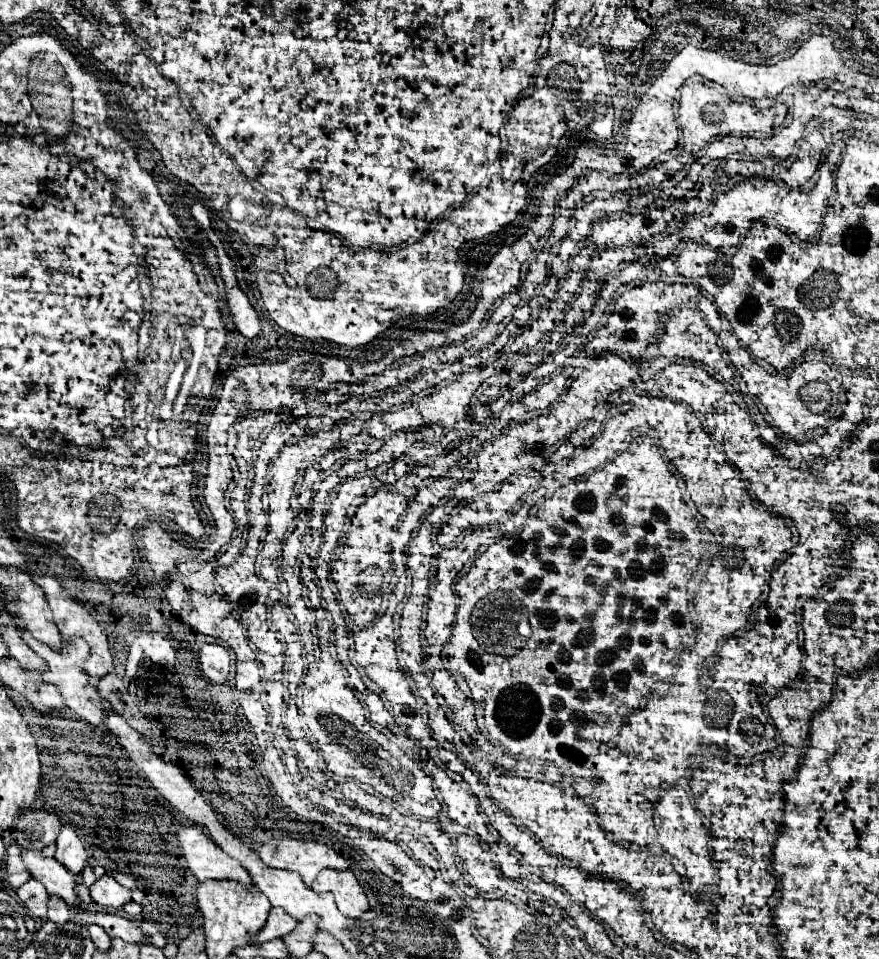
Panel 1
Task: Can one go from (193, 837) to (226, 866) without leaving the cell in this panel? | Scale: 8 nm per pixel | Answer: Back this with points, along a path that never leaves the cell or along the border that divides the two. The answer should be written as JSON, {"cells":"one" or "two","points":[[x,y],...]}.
{"cells":"one","points":[[206,854]]}

